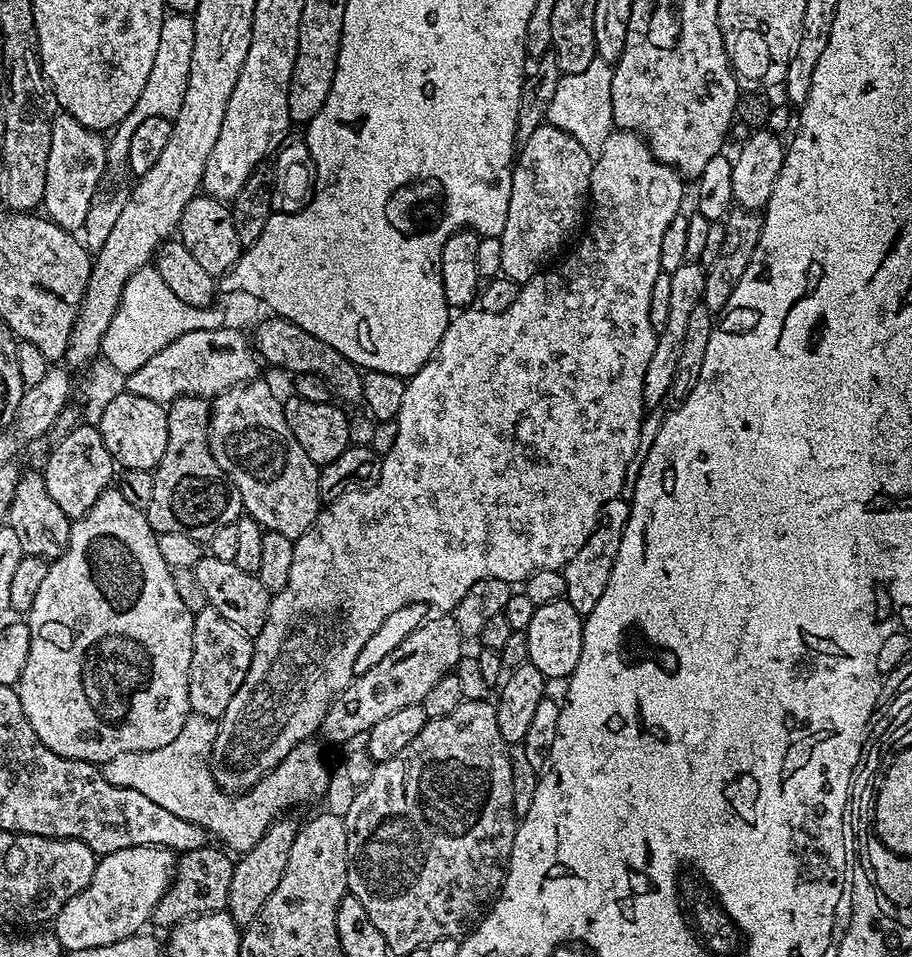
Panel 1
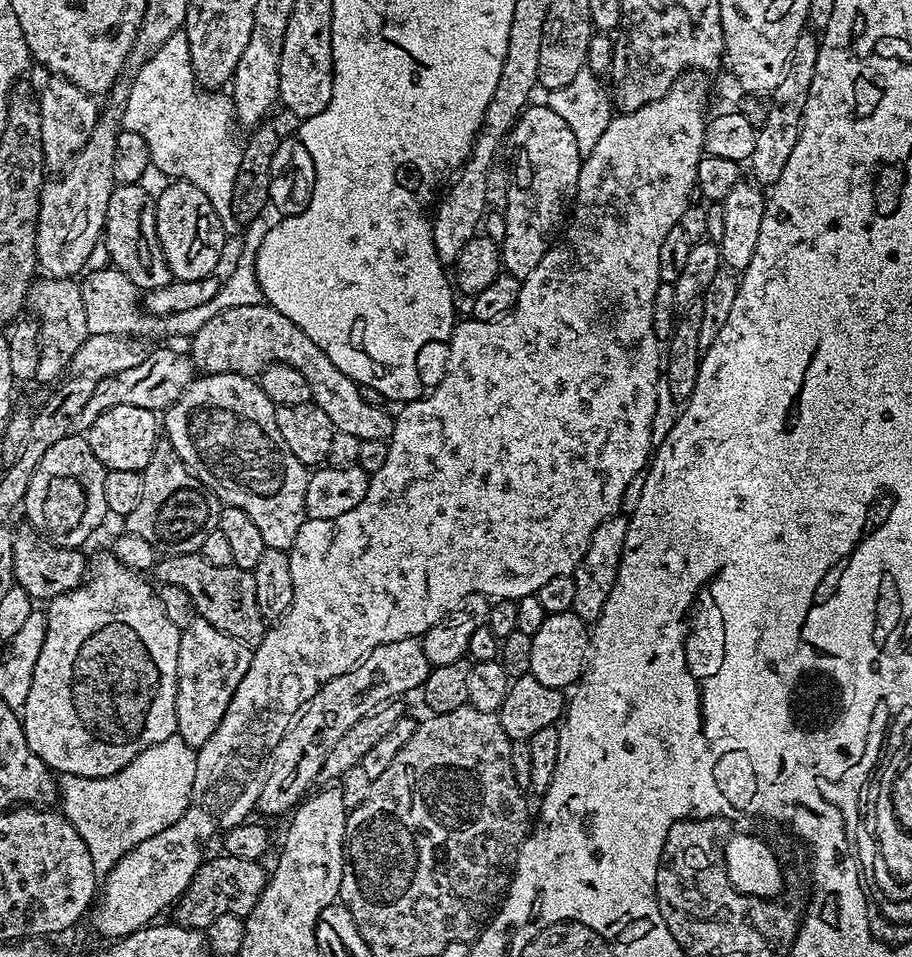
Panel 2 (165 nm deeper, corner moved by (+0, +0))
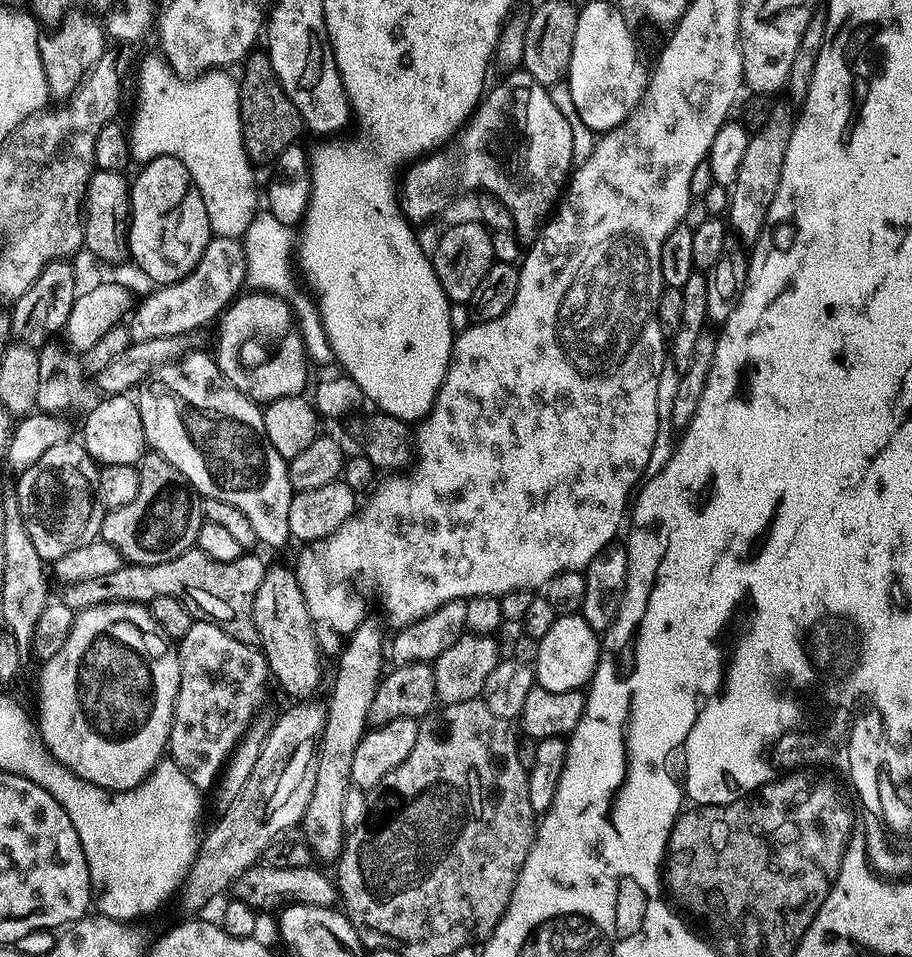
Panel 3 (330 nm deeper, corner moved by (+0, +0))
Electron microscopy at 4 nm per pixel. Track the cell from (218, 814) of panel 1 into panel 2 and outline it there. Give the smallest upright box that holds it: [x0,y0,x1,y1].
[58,734,197,874]

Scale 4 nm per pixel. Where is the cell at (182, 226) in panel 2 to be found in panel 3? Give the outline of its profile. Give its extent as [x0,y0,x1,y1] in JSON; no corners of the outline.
[128,156,212,285]

